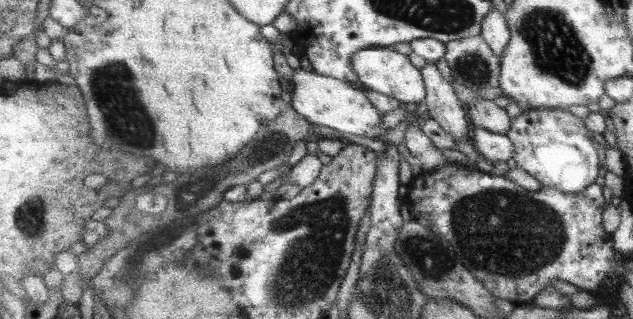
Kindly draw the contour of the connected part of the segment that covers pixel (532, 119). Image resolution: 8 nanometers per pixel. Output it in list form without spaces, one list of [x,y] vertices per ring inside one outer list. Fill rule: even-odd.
[[[555,108],[526,109],[512,120],[511,129],[506,133],[514,143],[514,159],[517,167],[525,170],[539,181],[542,187],[554,187],[565,193],[587,192],[601,171],[601,159],[595,147],[593,132],[587,129],[583,118],[573,115],[571,111]]]

